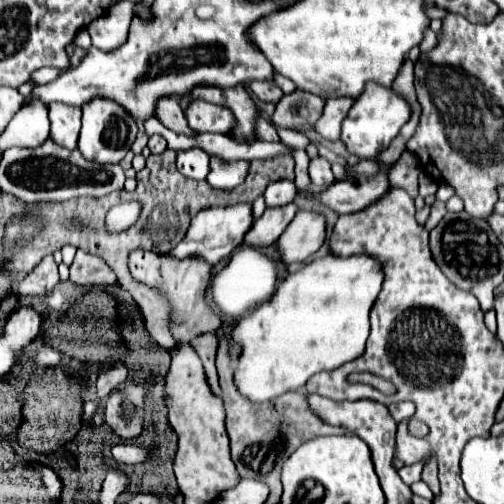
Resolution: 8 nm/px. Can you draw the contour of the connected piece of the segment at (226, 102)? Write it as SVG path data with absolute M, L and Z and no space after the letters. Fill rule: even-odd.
M243 85L229 87L229 89L217 89L217 87L197 87L191 93L179 98L179 104L184 112L194 97L205 99L209 103L223 105L233 111L237 125L229 131L229 137L235 141L257 141L255 129L257 129L257 119L259 119L259 107L255 101L247 95Z

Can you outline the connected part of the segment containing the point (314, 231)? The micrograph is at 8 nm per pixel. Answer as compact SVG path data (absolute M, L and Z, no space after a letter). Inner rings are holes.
M297 211L285 233L275 241L279 259L289 263L301 263L313 255L325 241L325 217L315 211Z

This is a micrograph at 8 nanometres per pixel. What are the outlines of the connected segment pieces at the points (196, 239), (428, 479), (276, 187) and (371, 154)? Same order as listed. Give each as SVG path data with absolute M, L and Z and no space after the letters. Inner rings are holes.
M239 203L233 207L211 207L211 209L203 209L199 211L193 219L191 225L187 229L187 235L183 237L183 241L169 251L167 255L173 259L185 259L185 257L201 257L203 261L217 265L221 259L229 257L237 245L241 245L243 235L249 231L253 223L251 217L251 203Z
M431 459L429 463L425 463L425 467L423 467L423 473L421 473L421 481L425 481L435 495L440 492L438 465L435 463L435 459Z
M277 181L271 183L265 191L265 205L267 207L283 207L295 199L297 187L291 181Z
M367 83L367 87L363 89L363 95L355 99L351 111L347 113L347 119L343 119L341 141L351 155L359 159L375 159L379 151L387 149L389 143L397 137L399 129L407 123L409 115L411 115L409 105L393 89L379 87L377 83Z

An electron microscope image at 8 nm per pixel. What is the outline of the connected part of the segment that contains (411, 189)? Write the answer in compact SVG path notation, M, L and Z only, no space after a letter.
M403 153L399 157L399 161L393 165L393 169L389 171L389 179L393 185L407 189L407 193L415 199L417 197L417 177L421 173L421 165L415 159L415 155L411 153Z

